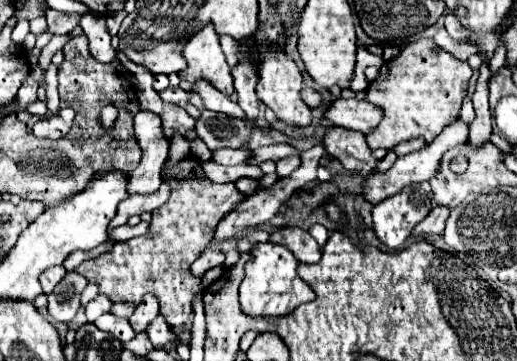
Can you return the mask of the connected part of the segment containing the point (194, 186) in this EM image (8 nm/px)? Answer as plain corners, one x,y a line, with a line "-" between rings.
193,155
179,165
163,167
161,179
171,185
171,197
153,211
147,233
125,243
115,243
107,253
83,261
75,271
89,283
97,283
99,293
107,295
113,303
139,305
143,295
153,293
159,299
159,311
167,323
171,323
171,327
183,327
193,317
193,297
203,293
201,279
195,277
189,267
209,245
217,223
247,195
237,191
235,183
217,185
207,179
201,161

